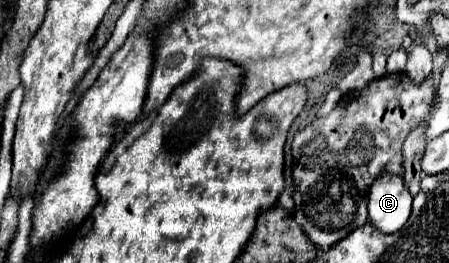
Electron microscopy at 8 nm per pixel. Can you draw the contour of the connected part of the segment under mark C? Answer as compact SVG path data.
M384 173L368 189L370 223L382 233L396 233L410 217L412 195L400 175Z

